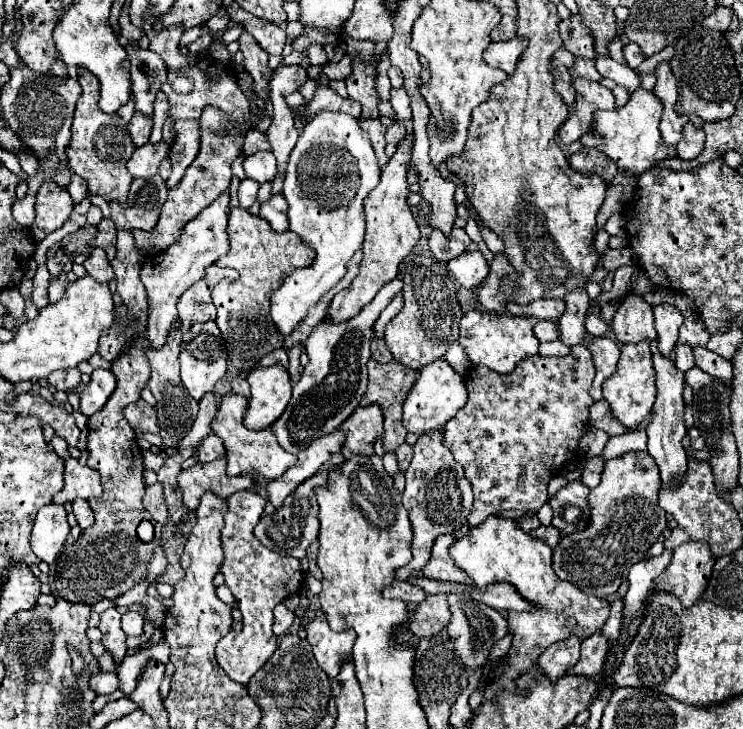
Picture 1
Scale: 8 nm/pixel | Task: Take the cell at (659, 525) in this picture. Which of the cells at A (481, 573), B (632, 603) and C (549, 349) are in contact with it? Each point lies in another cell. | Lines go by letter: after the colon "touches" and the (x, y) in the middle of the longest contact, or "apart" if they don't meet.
A: touches (570, 582)
B: touches (631, 565)
C: apart

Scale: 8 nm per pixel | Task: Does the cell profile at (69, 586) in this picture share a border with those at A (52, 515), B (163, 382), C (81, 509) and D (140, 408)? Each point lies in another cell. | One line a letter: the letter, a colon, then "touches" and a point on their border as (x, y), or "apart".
A: touches (60, 552)
B: touches (149, 364)
C: touches (92, 513)
D: touches (125, 416)

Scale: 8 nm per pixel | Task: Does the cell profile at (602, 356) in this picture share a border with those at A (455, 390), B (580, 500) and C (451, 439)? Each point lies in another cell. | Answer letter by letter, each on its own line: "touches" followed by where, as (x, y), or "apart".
A: apart
B: apart
C: touches (594, 374)

